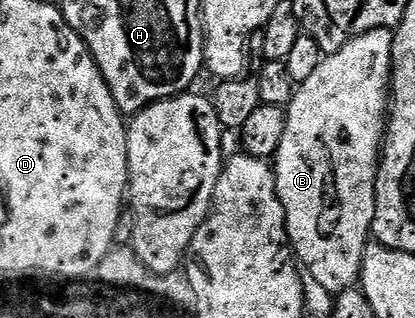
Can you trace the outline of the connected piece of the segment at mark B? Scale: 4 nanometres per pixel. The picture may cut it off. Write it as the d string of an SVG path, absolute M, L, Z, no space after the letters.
M387 28L370 30L358 38L354 38L342 50L325 55L320 61L318 70L306 78L306 82L299 85L292 93L286 111L286 134L282 134L282 146L278 146L274 157L274 171L276 173L276 189L278 198L284 207L286 214L286 226L288 227L288 242L292 246L293 253L301 265L306 269L307 275L312 276L326 290L333 294L339 294L355 289L360 278L360 267L364 261L364 251L370 243L372 219L376 209L376 171L380 168L382 145L386 135L386 117L390 112L390 85L392 82L392 38L393 33Z

